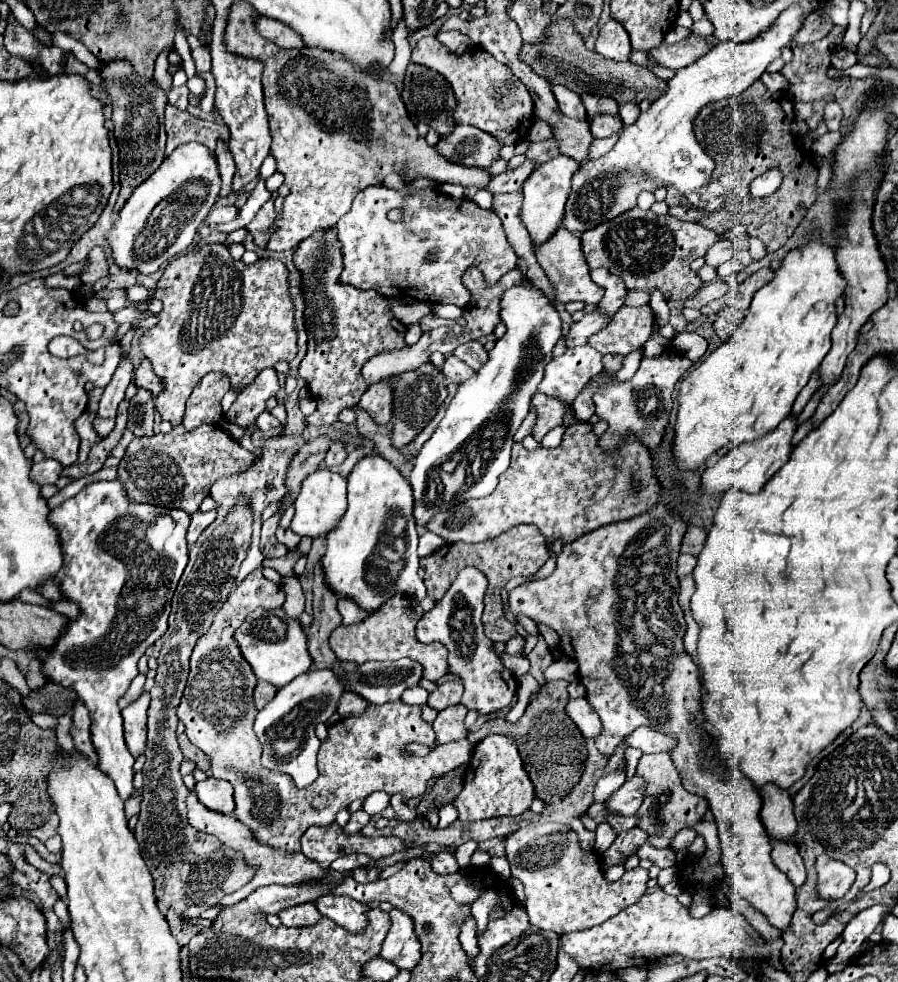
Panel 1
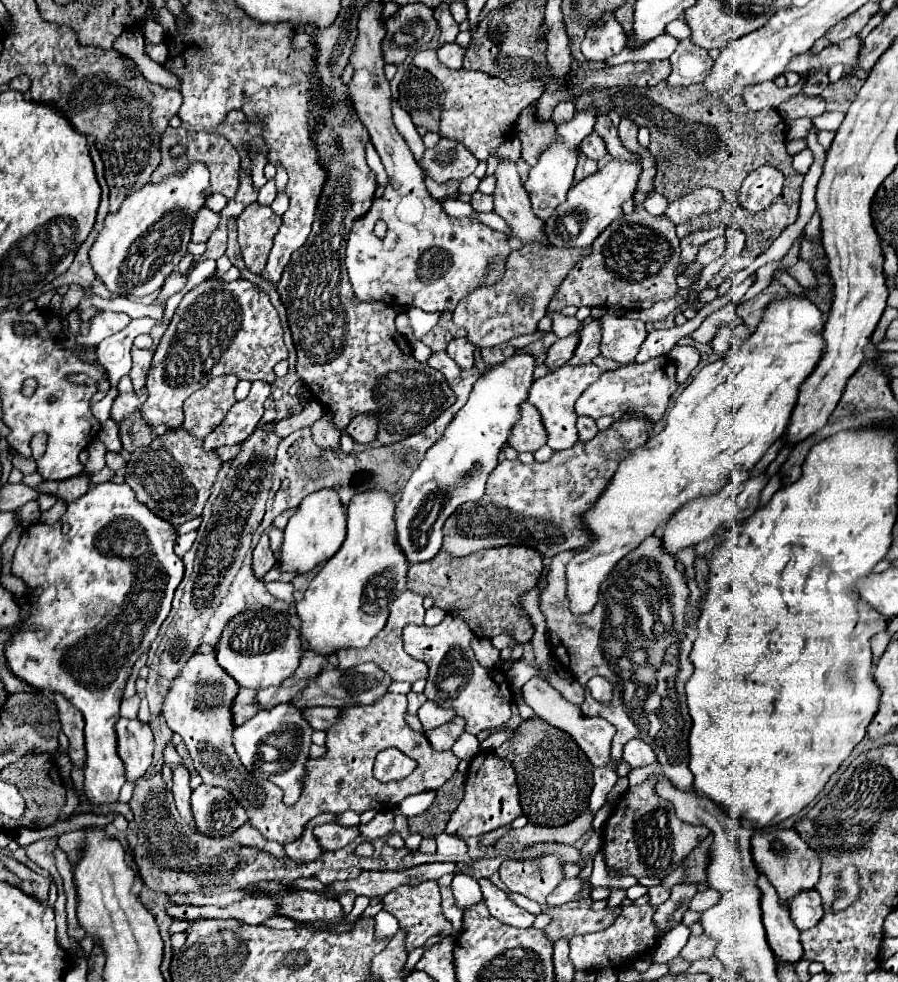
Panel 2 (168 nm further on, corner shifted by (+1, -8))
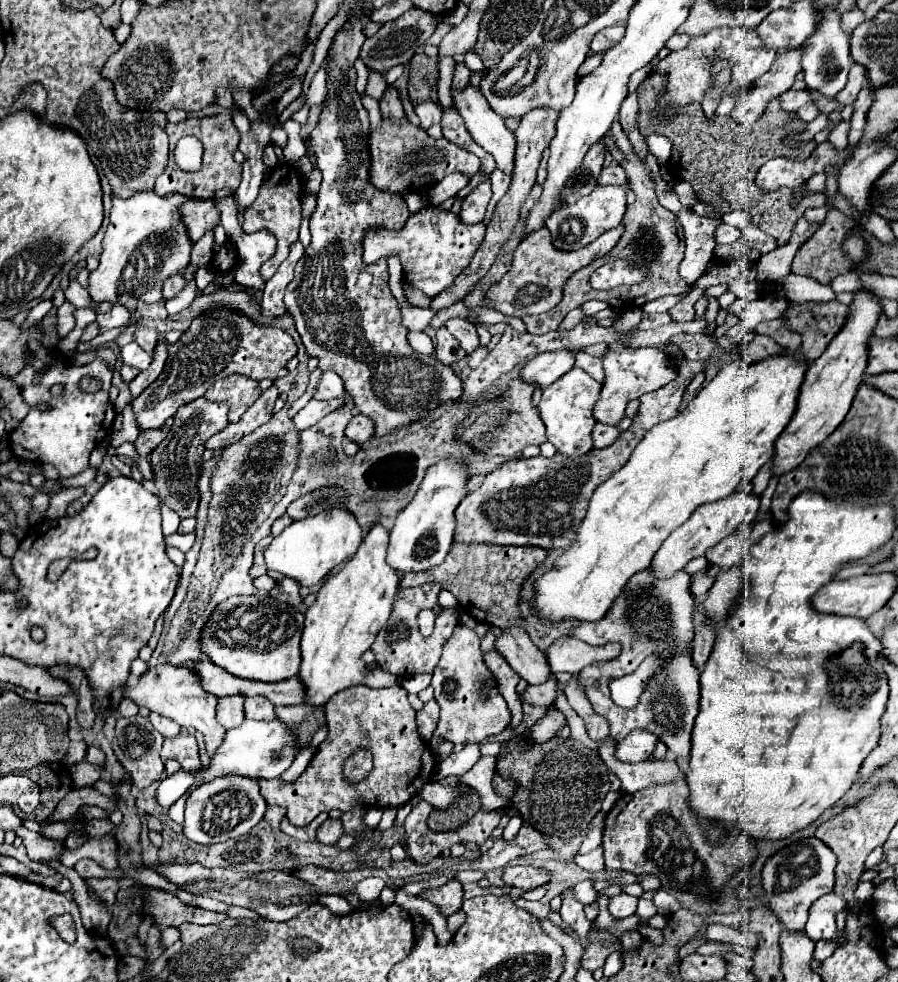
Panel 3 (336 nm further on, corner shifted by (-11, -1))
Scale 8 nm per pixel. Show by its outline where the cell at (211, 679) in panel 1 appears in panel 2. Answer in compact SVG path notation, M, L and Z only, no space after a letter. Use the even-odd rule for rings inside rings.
M199 651L185 663L183 671L171 681L171 687L169 687L167 699L163 699L161 711L163 711L163 717L165 717L167 725L169 725L169 729L183 737L183 741L185 741L189 753L191 753L193 765L195 765L199 777L203 779L203 783L219 785L219 787L229 789L233 793L233 797L247 809L249 823L253 827L257 827L267 839L277 841L281 845L287 845L293 839L299 839L299 835L303 833L305 823L309 819L313 819L315 815L319 815L319 813L335 813L337 815L337 813L343 813L343 811L349 811L349 809L359 813L359 815L369 811L369 809L373 809L373 811L393 811L409 795L417 795L417 793L423 793L423 791L439 789L457 771L459 759L453 755L453 751L441 751L441 753L433 751L431 743L425 737L425 733L413 731L405 723L405 719L403 719L403 715L407 711L405 695L387 693L387 695L379 697L375 701L375 705L355 705L355 707L343 707L341 709L341 715L335 721L335 725L331 725L327 729L327 739L325 739L327 753L317 759L309 758L306 763L307 773L304 777L303 791L301 791L299 801L295 805L285 805L283 803L283 789L279 789L279 787L275 787L273 783L267 783L267 781L257 781L251 773L245 771L245 767L237 759L237 753L235 753L233 743L231 743L231 733L233 733L231 703L233 703L237 691L239 691L239 685L235 683L235 679L229 677L217 665L215 651L211 651L211 653L201 653ZM387 747L399 749L401 753L405 753L407 757L411 757L417 763L415 771L409 777L405 777L401 781L389 781L389 783L381 783L381 781L377 781L373 777L375 757L377 757L379 751L383 751Z

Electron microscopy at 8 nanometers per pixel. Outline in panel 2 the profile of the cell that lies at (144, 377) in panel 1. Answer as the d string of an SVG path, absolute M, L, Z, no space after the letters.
M133 347L131 349L131 355L133 355L133 369L129 373L131 381L133 381L133 387L135 389L141 389L145 385L145 377L147 377L147 371L151 367L151 359L153 359L153 351L151 349L137 349Z

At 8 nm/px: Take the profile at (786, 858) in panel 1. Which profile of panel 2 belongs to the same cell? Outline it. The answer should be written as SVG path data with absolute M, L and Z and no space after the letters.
M803 891L789 903L791 919L799 931L815 927L819 923L819 917L823 917L823 907L817 891Z

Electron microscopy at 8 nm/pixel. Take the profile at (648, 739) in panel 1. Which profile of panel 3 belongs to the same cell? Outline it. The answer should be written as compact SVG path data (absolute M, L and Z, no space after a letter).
M635 730L625 740L617 744L617 756L623 762L641 762L653 756L657 746L657 736L647 730Z

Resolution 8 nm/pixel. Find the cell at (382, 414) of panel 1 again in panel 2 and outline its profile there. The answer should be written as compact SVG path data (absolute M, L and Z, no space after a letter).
M359 415L345 427L345 433L355 443L371 443L377 435L377 419L373 415Z

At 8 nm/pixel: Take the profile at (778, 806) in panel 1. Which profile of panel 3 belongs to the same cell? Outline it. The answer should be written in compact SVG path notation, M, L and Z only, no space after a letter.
M815 836L781 848L765 862L763 890L765 890L769 908L777 914L779 922L785 928L789 928L789 930L803 930L805 928L809 906L817 898L821 898L823 894L833 890L835 864L837 864L837 856L833 854L833 850Z

